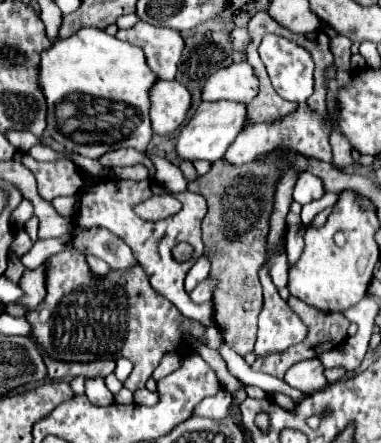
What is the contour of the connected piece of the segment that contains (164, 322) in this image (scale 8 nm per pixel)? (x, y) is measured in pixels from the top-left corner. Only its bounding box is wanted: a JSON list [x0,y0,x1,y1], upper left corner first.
[26,246,204,392]

